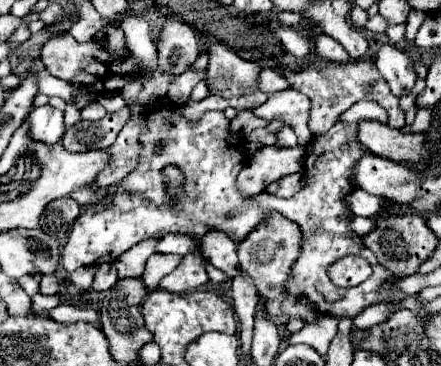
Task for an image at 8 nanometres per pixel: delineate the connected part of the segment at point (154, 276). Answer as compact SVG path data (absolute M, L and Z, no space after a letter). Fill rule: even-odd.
M158 253L150 255L146 261L146 269L142 273L142 279L148 285L148 293L156 291L160 279L172 273L172 269L176 269L180 261L182 261L180 255L158 255Z

